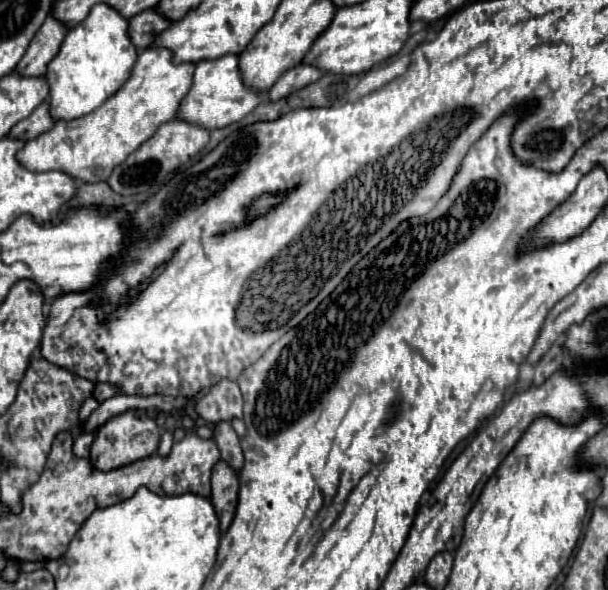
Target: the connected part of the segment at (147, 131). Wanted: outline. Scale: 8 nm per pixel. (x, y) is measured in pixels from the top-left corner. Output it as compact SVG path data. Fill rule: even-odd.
M164 47L162 49L144 49L144 51L140 51L134 65L132 65L130 77L126 79L126 83L112 97L108 97L90 115L72 119L72 121L56 121L50 131L26 141L24 147L18 151L18 163L22 163L22 167L26 167L28 171L52 171L52 169L56 169L56 171L62 171L62 173L70 175L72 179L82 179L84 183L106 181L110 177L110 171L118 163L124 163L124 159L132 151L136 151L146 139L150 139L150 135L154 135L154 131L162 123L168 123L170 119L176 117L180 101L192 85L192 73L194 73L192 63L176 65L172 61L172 53Z

